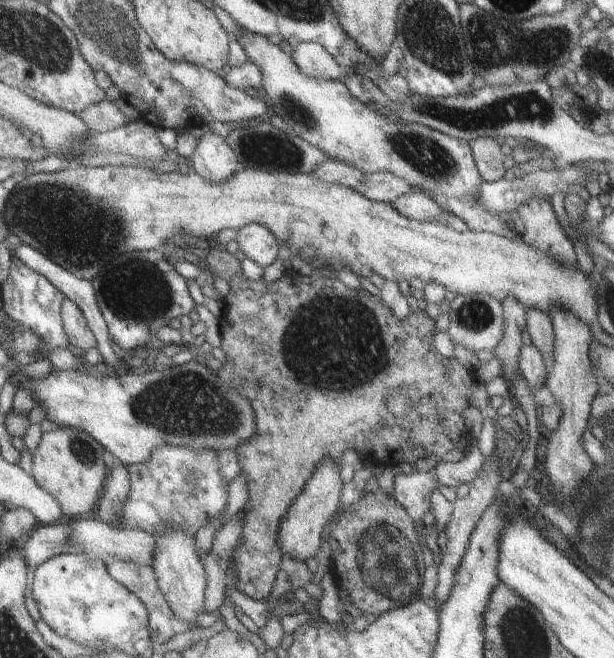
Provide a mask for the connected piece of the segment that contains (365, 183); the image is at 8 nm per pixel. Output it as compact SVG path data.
M388 172L366 173L364 180L354 190L374 202L390 203L394 198L398 198L402 194L412 194L412 192L430 196L428 190L408 184L406 180L402 180L399 176L392 176Z

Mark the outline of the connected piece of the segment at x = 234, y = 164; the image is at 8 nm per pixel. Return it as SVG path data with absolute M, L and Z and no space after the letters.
M210 130L198 136L198 144L188 159L191 170L208 182L224 182L243 166L225 138Z

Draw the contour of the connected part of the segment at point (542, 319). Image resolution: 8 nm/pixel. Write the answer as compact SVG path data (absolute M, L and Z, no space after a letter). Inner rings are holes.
M525 308L526 330L530 334L536 350L549 355L554 360L554 328L546 312L535 308Z

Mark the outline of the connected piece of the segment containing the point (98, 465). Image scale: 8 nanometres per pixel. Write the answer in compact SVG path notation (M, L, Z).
M47 425L38 446L32 452L32 470L30 472L32 472L32 478L34 478L36 484L58 500L58 504L62 508L62 514L82 516L82 514L88 514L90 510L96 510L100 496L102 496L104 480L107 479L108 473L108 468L104 465L104 459L102 459L104 452L105 448L99 442L96 442L92 436L88 436L87 432L81 431L80 428Z

